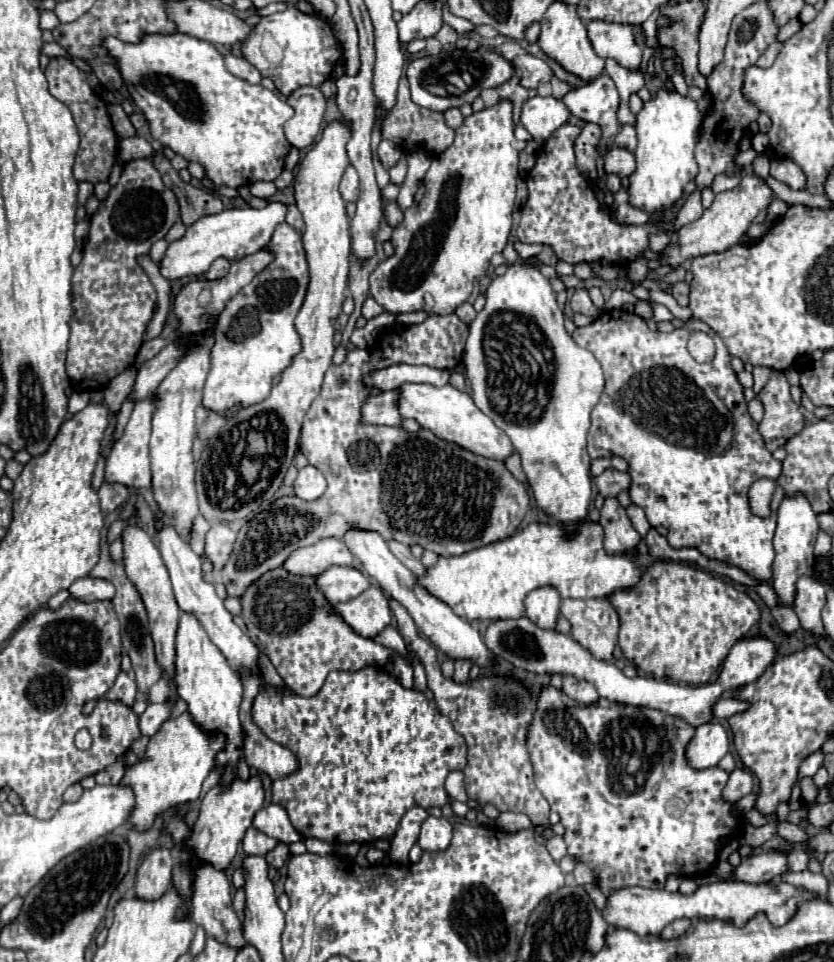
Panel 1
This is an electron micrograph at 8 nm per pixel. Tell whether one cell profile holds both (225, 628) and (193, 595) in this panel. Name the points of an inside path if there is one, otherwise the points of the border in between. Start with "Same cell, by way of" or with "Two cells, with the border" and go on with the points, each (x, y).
Same cell, by way of (216, 605), (194, 602)

